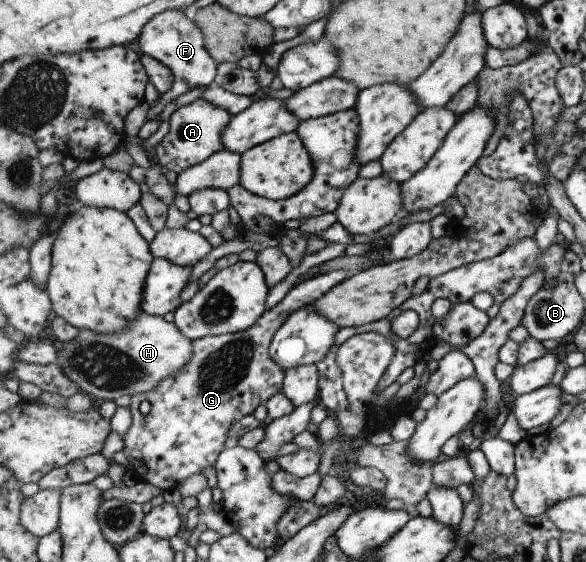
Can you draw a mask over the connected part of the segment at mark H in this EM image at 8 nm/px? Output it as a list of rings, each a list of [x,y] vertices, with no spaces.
[[[145,313],[121,332],[102,334],[93,330],[80,330],[80,334],[73,341],[63,344],[62,349],[58,351],[59,365],[79,389],[92,394],[97,403],[107,399],[119,399],[123,395],[134,398],[136,395],[149,393],[168,378],[177,376],[193,359],[193,340],[184,336],[182,329],[179,329],[174,321],[165,321],[160,315]]]

